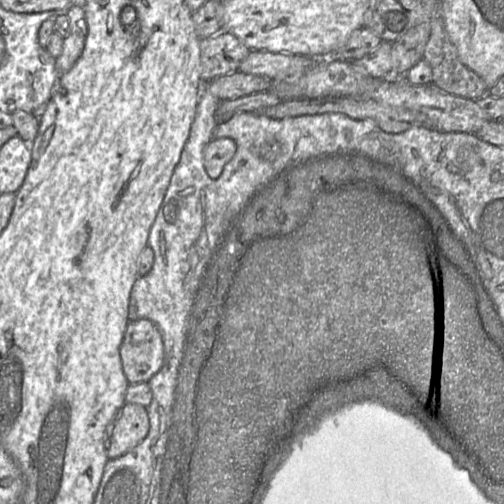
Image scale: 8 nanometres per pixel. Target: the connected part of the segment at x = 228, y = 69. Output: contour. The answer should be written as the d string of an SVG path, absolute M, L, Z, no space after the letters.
M229 31L200 39L201 79L211 82L239 70L251 50Z

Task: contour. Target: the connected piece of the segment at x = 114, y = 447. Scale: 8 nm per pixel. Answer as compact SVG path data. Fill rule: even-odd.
M126 402L115 418L107 443L109 459L118 458L141 443L150 428L147 408Z

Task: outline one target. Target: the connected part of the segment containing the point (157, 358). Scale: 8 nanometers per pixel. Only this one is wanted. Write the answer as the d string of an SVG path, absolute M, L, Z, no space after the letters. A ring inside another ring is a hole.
M148 319L129 321L120 357L129 384L148 382L164 362L164 343L157 326Z

